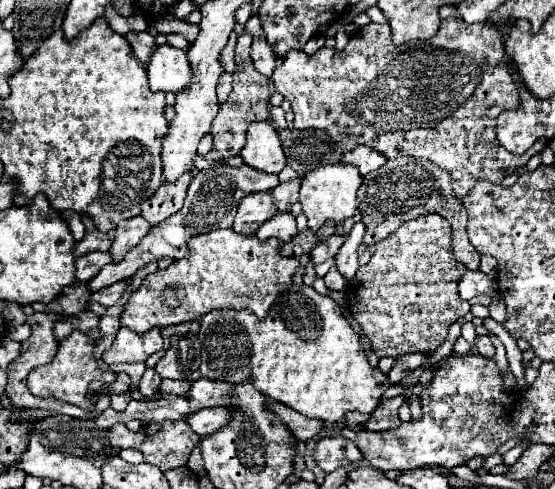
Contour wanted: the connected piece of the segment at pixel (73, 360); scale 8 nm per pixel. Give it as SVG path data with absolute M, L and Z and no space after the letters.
M73 332L69 338L59 342L59 352L51 364L37 366L35 370L31 370L31 374L27 378L27 386L33 396L57 398L61 402L75 404L83 410L93 410L93 400L91 400L91 396L87 396L89 382L93 382L93 380L115 382L115 378L117 378L115 372L99 370L97 360L93 356L93 340L87 338L87 334L83 334L83 332Z

